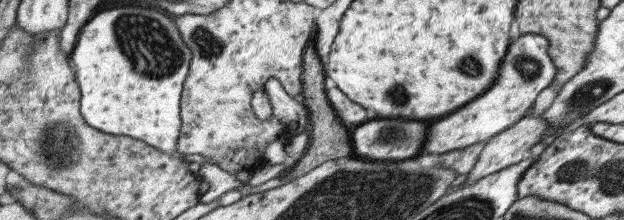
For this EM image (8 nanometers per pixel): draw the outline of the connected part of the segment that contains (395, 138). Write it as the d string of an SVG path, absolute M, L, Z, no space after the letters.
M373 120L362 123L351 131L352 147L368 160L411 160L419 156L429 126L417 120Z

